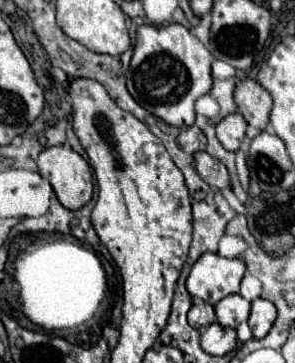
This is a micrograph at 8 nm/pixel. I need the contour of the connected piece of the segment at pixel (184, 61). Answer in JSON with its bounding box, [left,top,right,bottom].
[127,25,213,127]

